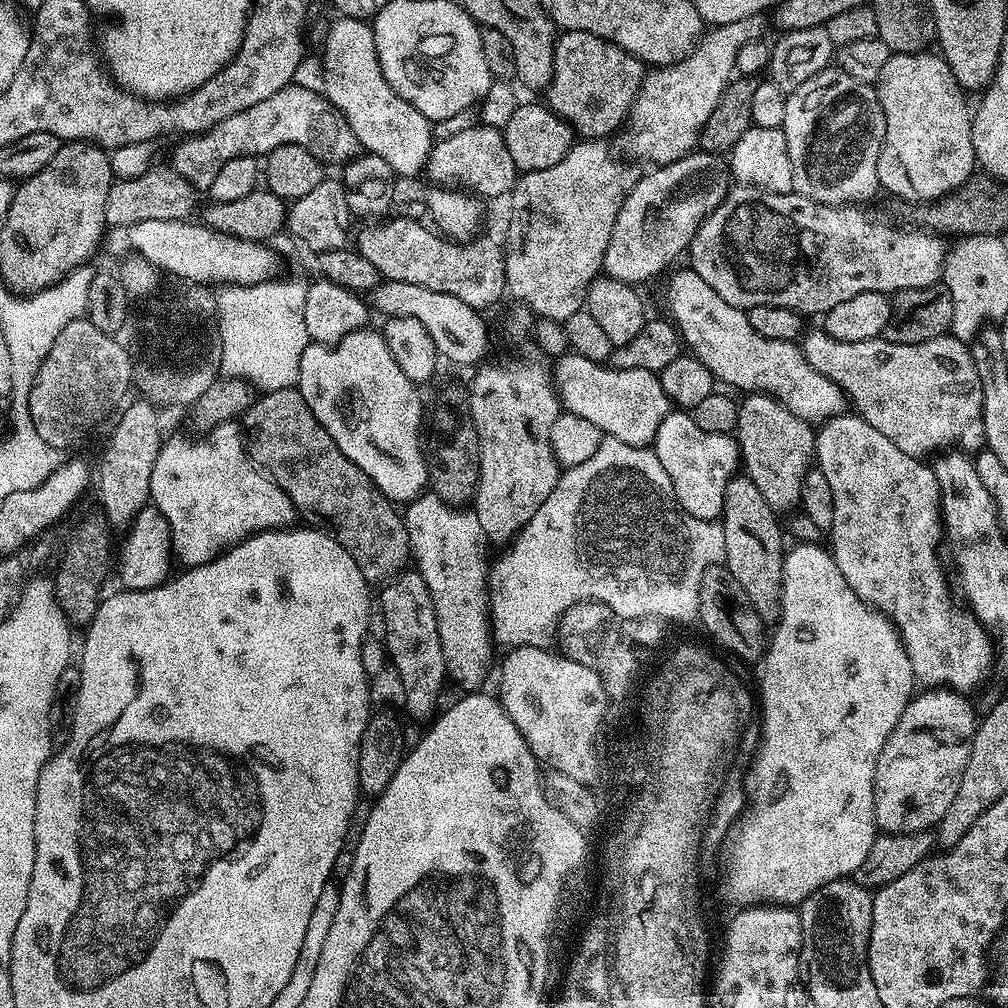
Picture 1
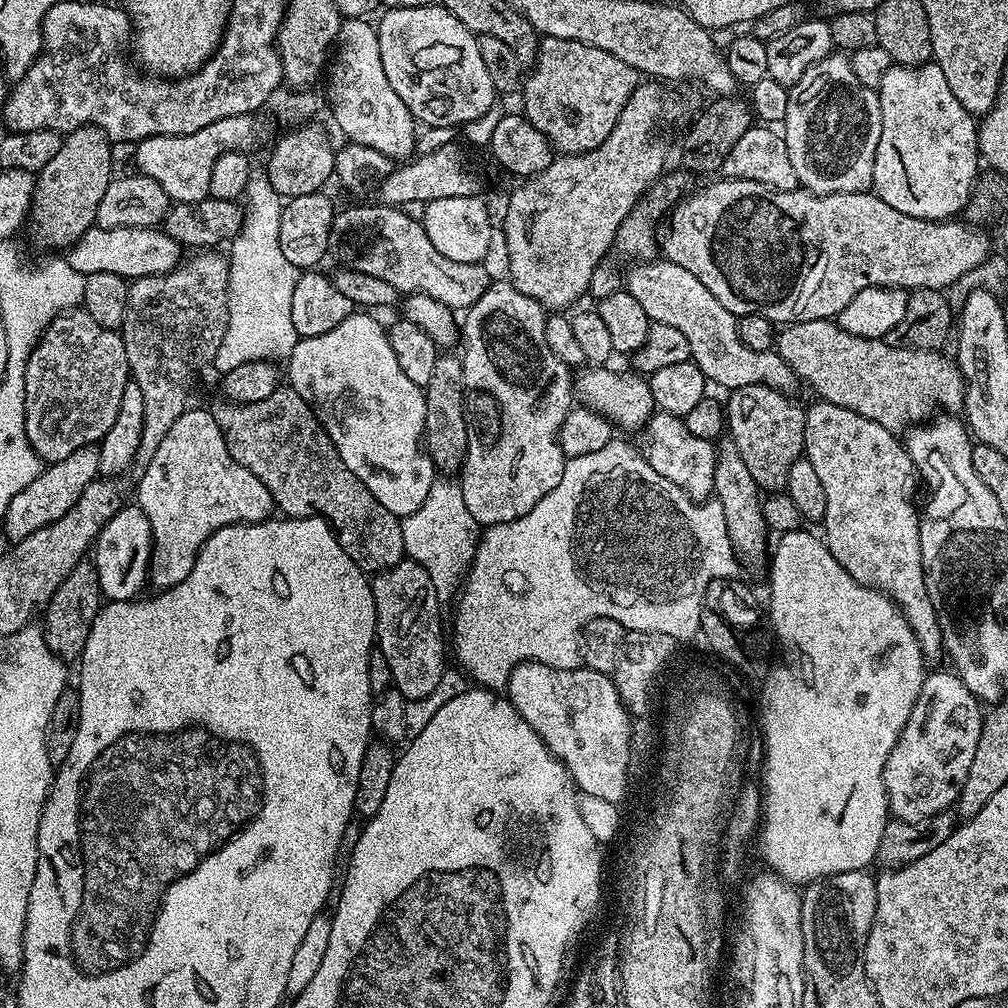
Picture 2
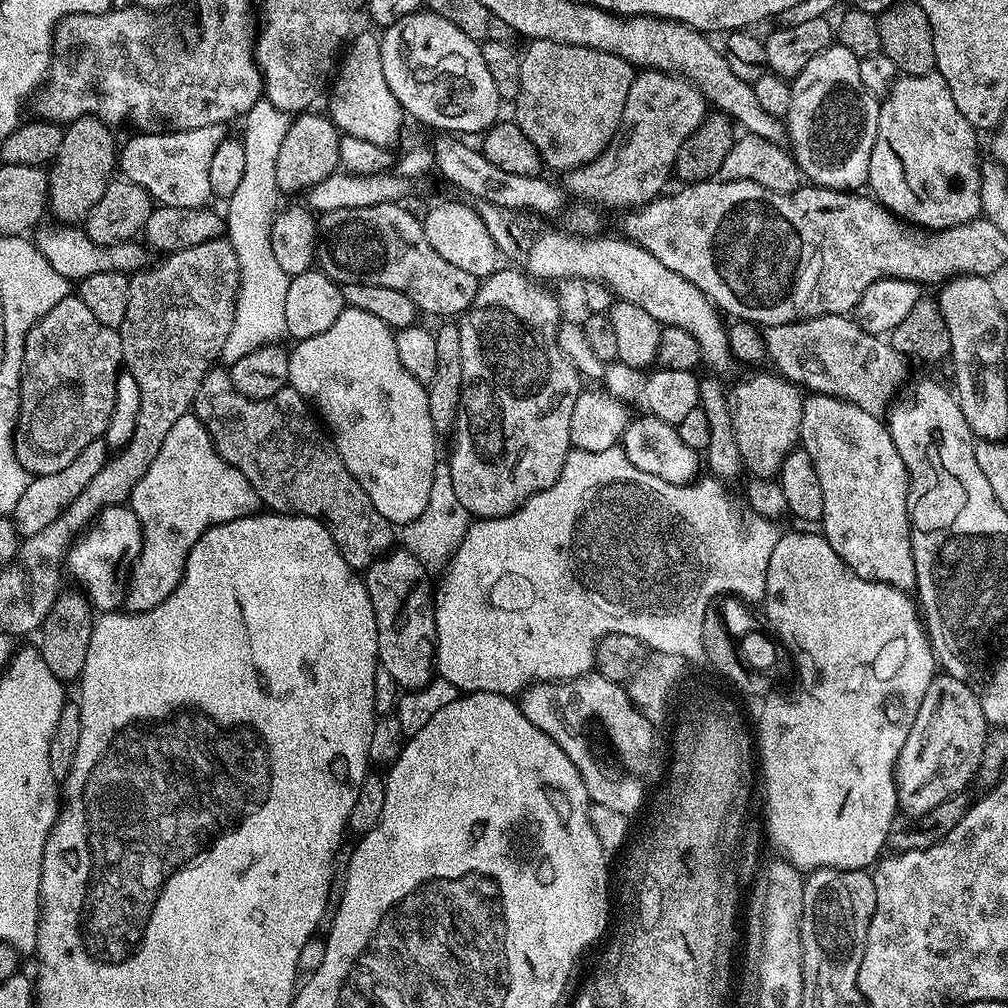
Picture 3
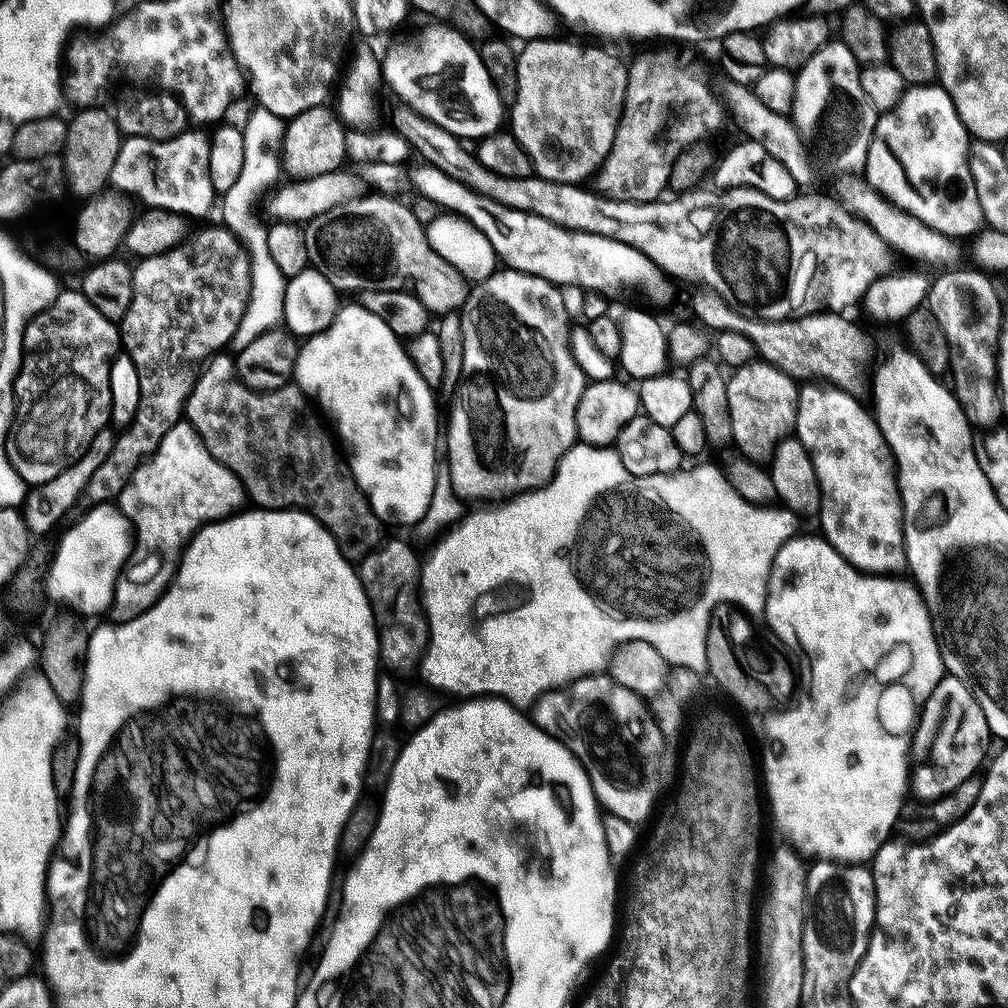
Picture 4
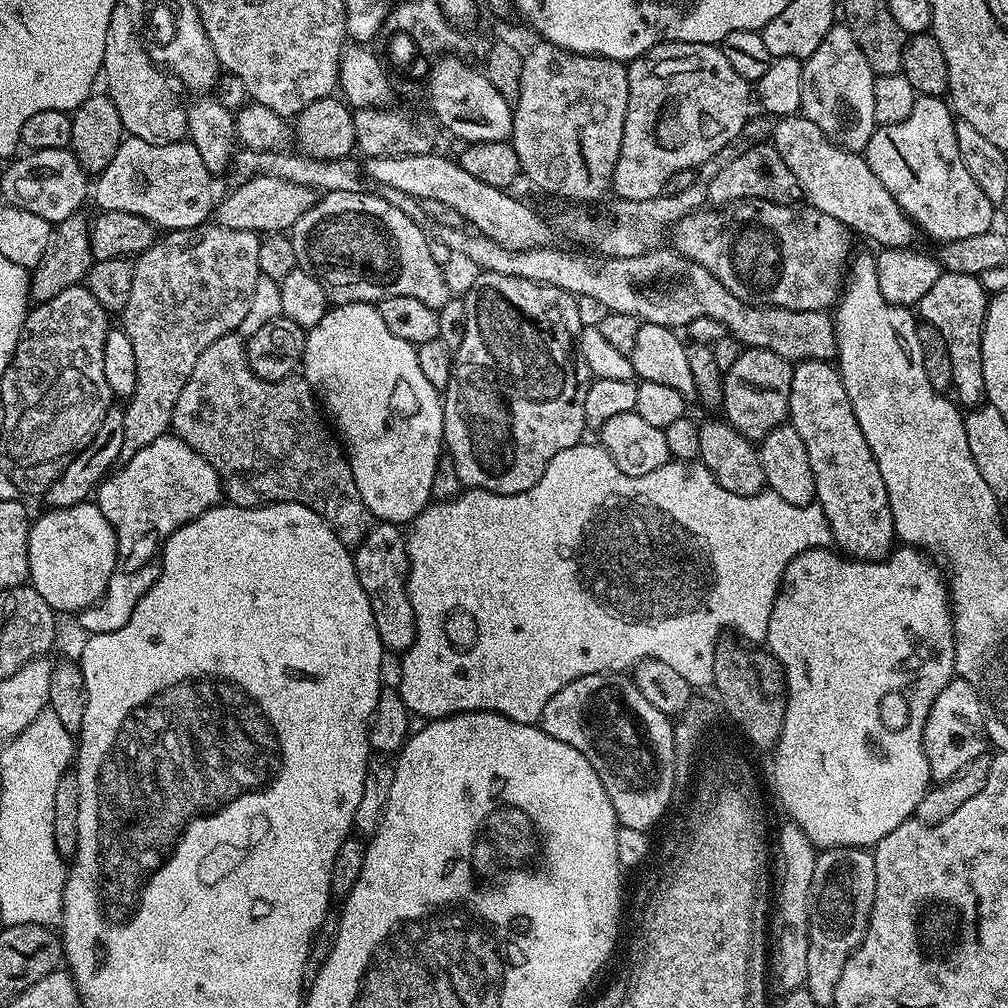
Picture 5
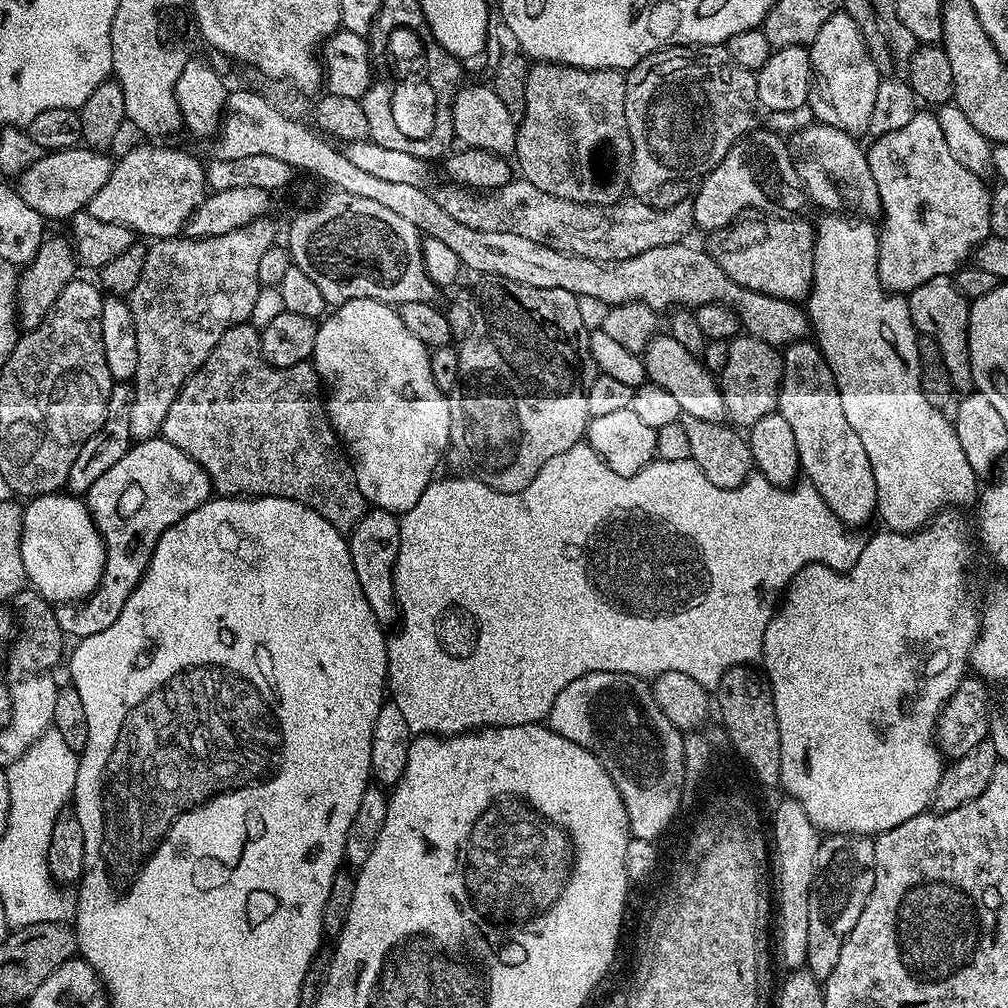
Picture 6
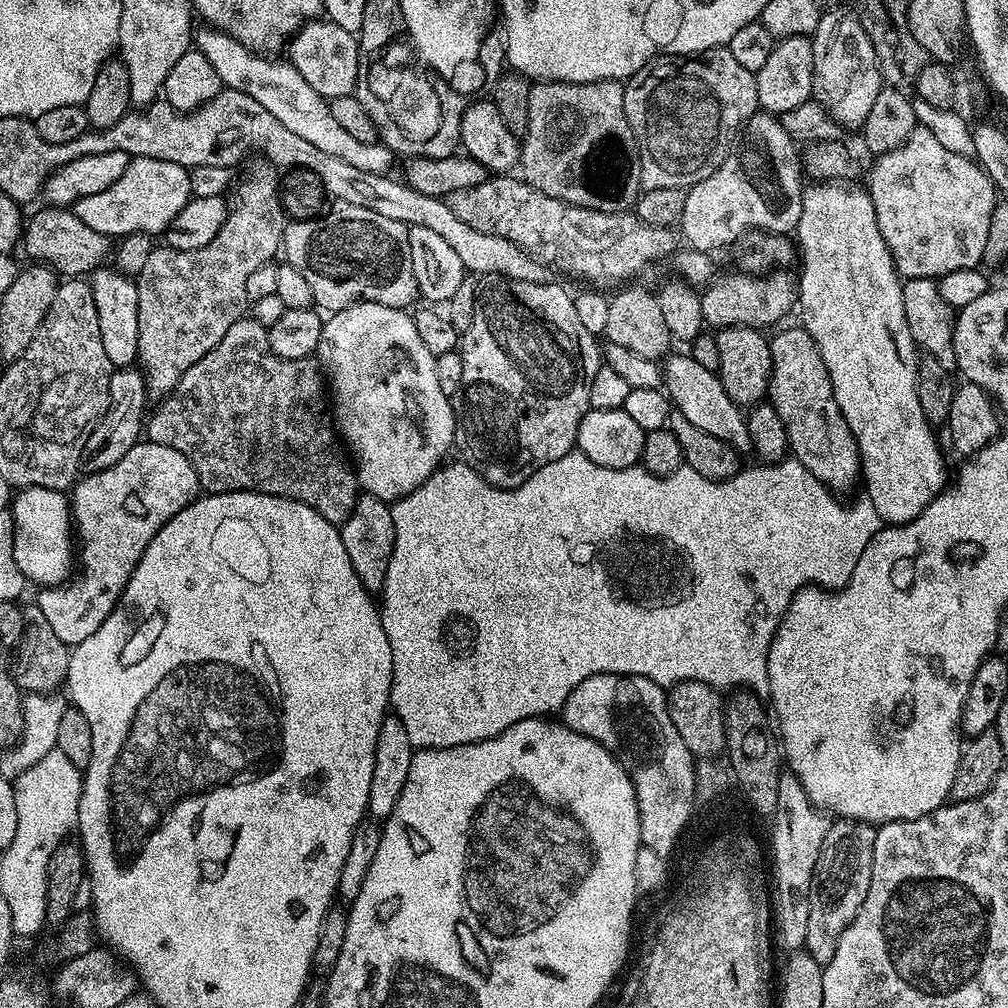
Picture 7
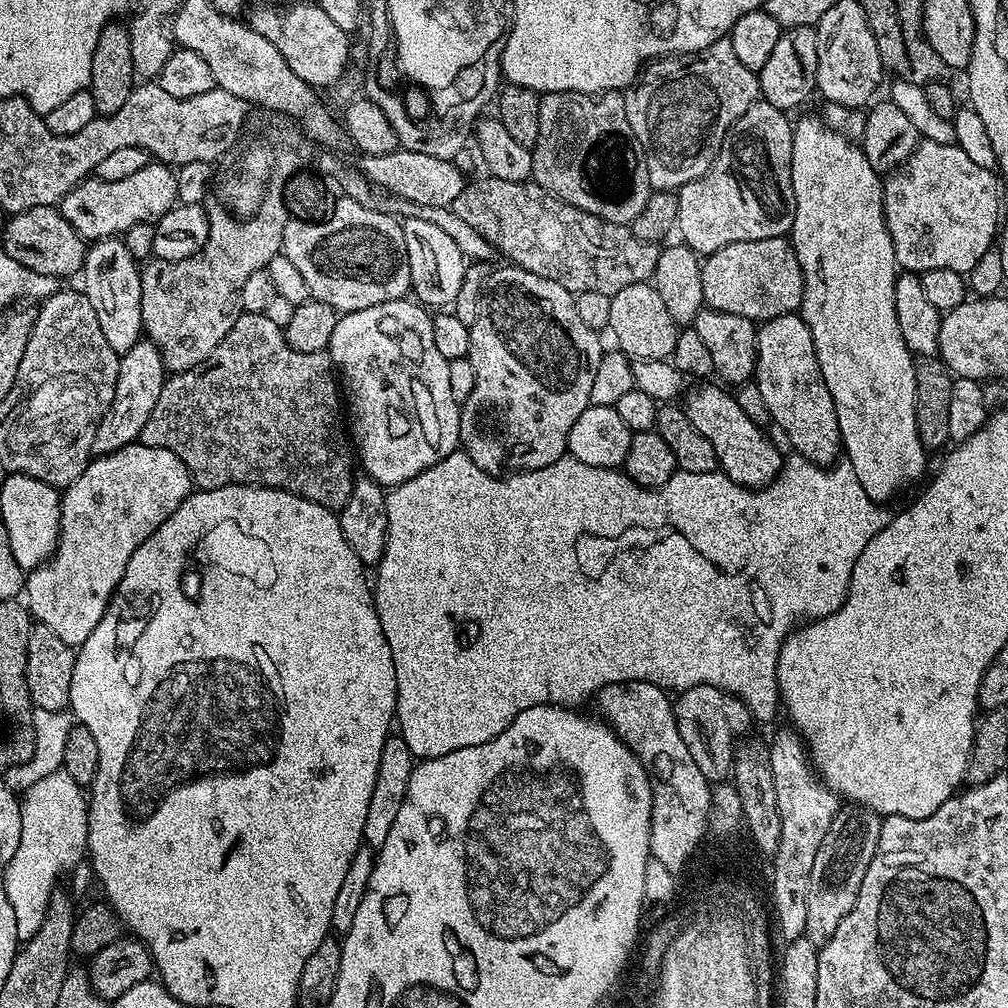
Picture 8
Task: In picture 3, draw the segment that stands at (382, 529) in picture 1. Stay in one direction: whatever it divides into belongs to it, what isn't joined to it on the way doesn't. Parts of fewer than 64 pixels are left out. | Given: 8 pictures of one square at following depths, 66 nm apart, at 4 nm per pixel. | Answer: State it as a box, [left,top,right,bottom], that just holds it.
[191,366,394,570]

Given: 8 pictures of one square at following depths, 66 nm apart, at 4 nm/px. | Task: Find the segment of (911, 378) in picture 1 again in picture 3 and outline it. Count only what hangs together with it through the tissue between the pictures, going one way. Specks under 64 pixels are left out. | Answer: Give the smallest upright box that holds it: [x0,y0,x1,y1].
[763,315,900,416]

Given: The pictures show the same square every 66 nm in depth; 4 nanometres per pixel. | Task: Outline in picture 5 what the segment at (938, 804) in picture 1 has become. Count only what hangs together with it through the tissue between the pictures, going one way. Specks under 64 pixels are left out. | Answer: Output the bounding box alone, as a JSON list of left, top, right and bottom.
[924,678,986,782]

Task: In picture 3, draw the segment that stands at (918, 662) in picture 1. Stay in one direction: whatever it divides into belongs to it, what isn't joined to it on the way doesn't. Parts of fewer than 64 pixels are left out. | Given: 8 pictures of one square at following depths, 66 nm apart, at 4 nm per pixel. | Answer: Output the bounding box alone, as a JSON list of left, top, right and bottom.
[800,394,916,590]

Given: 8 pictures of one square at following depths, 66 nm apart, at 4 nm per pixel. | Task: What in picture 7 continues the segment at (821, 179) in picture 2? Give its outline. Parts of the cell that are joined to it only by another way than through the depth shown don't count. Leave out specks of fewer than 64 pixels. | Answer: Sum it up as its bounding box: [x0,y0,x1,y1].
[810,6,882,129]

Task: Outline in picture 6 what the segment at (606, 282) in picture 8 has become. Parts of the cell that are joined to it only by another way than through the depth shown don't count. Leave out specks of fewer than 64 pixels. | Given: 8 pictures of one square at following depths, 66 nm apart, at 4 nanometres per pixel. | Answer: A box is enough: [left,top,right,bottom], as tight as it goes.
[442,178,695,263]

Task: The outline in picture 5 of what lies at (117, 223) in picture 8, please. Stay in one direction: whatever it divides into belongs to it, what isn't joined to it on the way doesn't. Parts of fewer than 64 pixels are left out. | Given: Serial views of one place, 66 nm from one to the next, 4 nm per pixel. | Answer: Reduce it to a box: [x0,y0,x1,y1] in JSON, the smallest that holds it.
[94,135,214,230]

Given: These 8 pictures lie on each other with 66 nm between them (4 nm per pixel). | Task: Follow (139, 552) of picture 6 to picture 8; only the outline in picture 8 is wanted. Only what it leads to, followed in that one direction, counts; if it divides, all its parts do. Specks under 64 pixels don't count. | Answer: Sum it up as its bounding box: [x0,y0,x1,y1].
[26,442,194,646]

